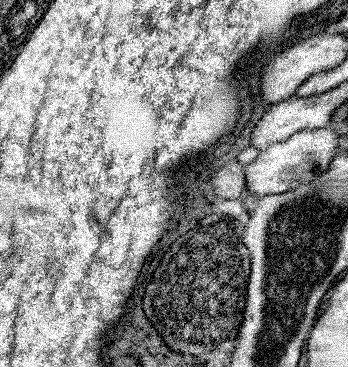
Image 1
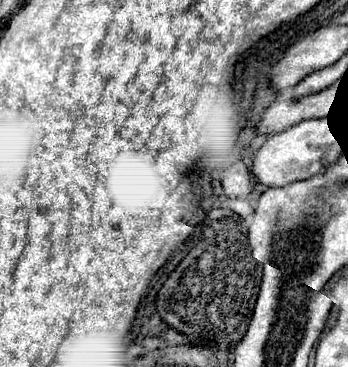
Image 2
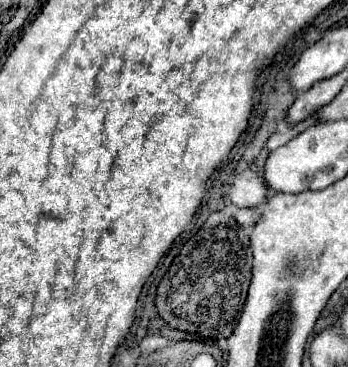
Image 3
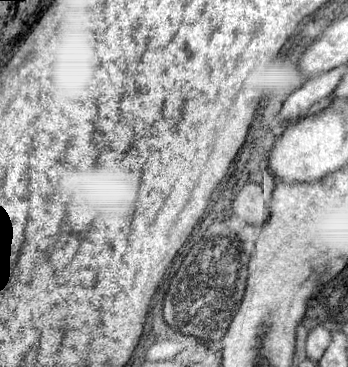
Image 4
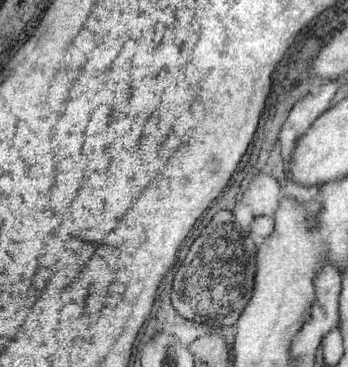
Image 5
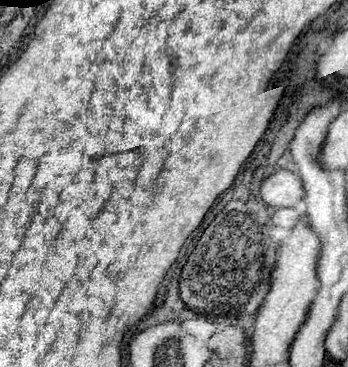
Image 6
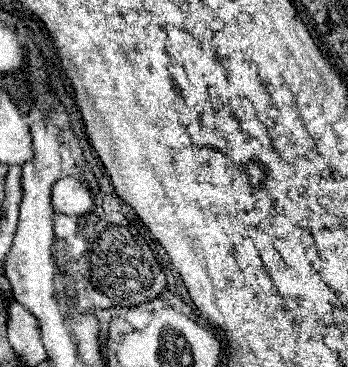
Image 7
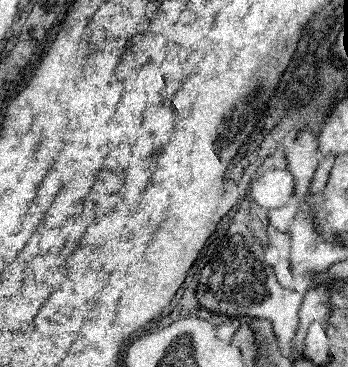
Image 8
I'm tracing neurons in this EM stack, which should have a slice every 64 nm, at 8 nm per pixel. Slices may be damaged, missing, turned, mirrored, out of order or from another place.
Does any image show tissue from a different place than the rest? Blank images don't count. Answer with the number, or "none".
none

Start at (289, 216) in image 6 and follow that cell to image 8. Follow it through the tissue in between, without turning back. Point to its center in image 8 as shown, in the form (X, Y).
(280, 219)

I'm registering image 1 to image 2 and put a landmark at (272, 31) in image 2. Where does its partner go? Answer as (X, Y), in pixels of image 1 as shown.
(281, 36)

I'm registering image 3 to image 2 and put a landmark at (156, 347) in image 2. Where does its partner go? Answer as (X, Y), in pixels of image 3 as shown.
(147, 348)

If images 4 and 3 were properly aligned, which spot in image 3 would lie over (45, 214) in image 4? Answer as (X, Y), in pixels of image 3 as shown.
(43, 203)

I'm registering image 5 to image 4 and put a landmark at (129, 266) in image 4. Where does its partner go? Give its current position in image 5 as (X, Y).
(128, 259)

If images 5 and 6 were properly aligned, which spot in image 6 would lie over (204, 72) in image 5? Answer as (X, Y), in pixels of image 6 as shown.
(198, 78)

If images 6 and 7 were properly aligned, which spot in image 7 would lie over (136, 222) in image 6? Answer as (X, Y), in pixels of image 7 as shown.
(219, 220)

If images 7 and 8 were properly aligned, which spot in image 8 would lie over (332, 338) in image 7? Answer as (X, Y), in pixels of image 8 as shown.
(18, 351)

